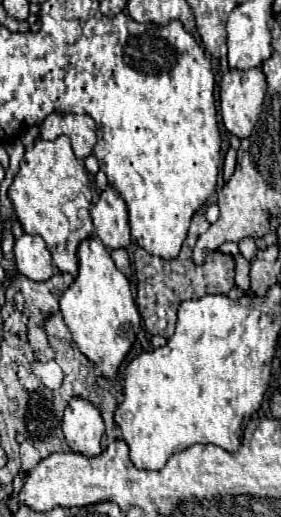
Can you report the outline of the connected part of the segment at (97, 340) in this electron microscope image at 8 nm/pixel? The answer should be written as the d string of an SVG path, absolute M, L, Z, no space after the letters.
M87 238L79 246L79 274L61 296L61 314L71 330L75 346L85 354L105 378L115 378L141 328L141 318L131 294L129 280L115 268L107 248L97 238Z

